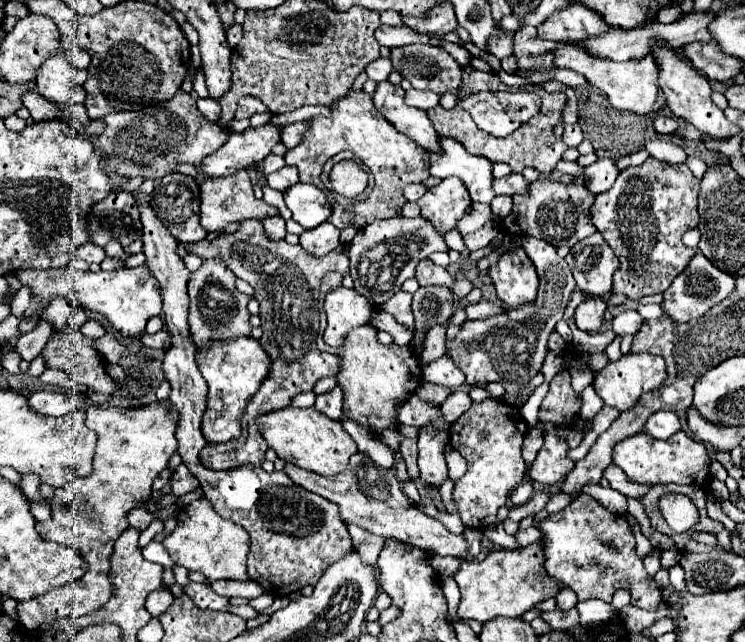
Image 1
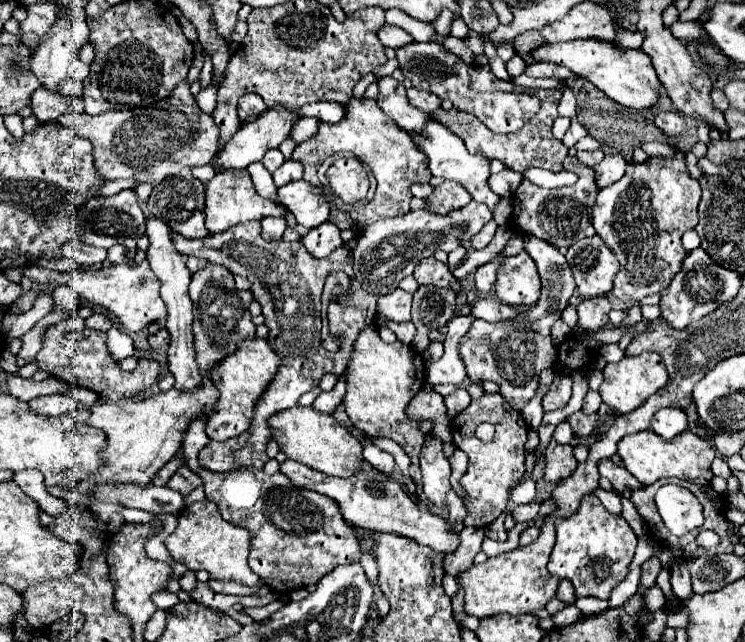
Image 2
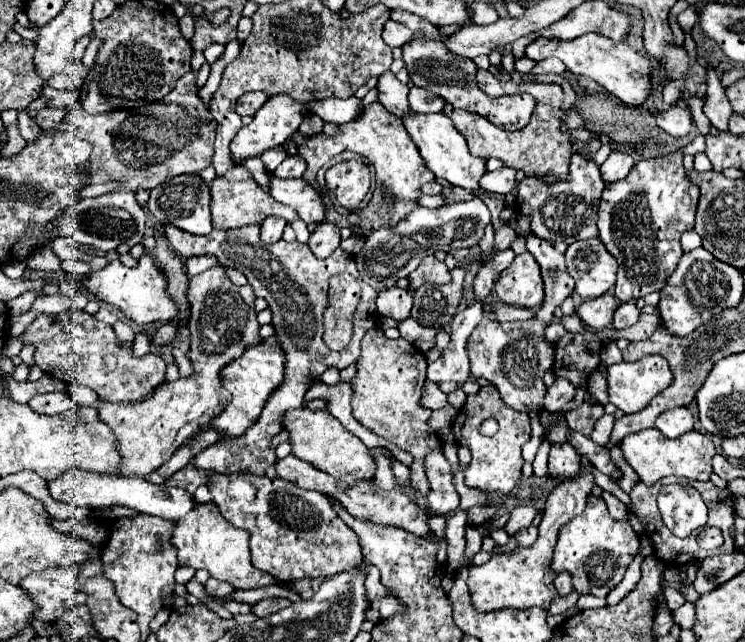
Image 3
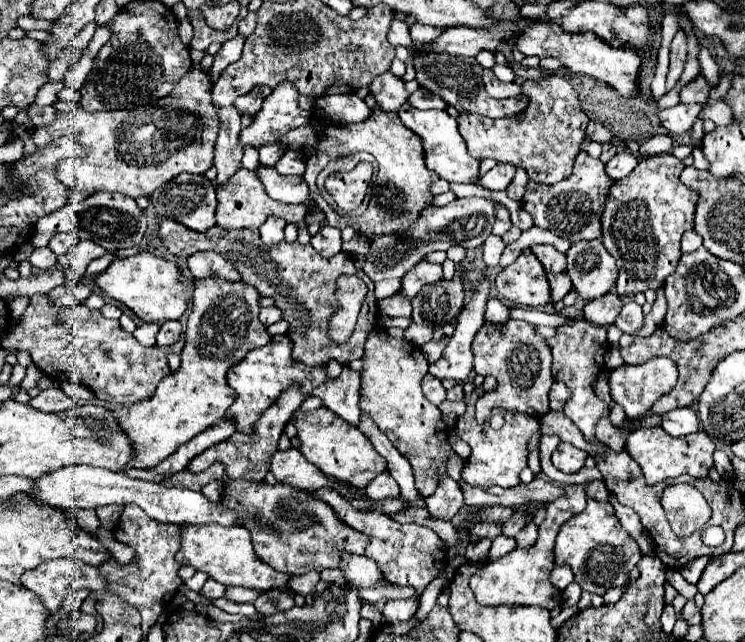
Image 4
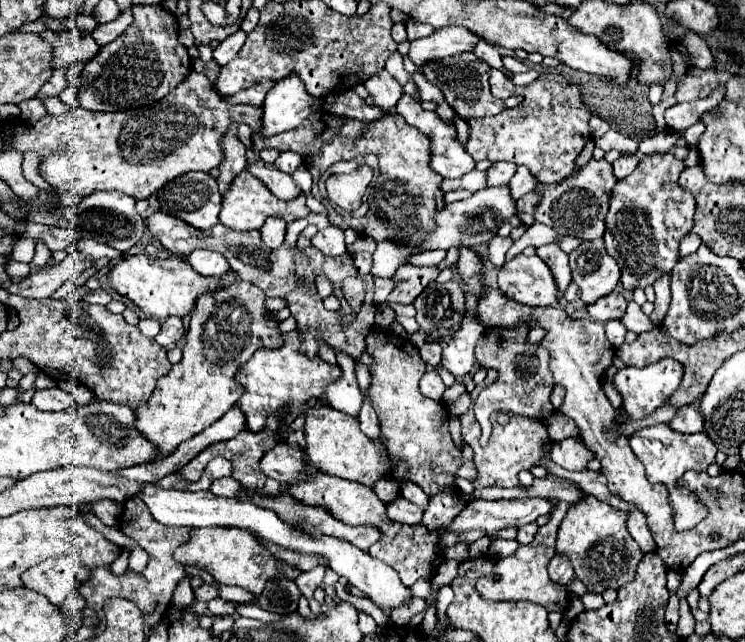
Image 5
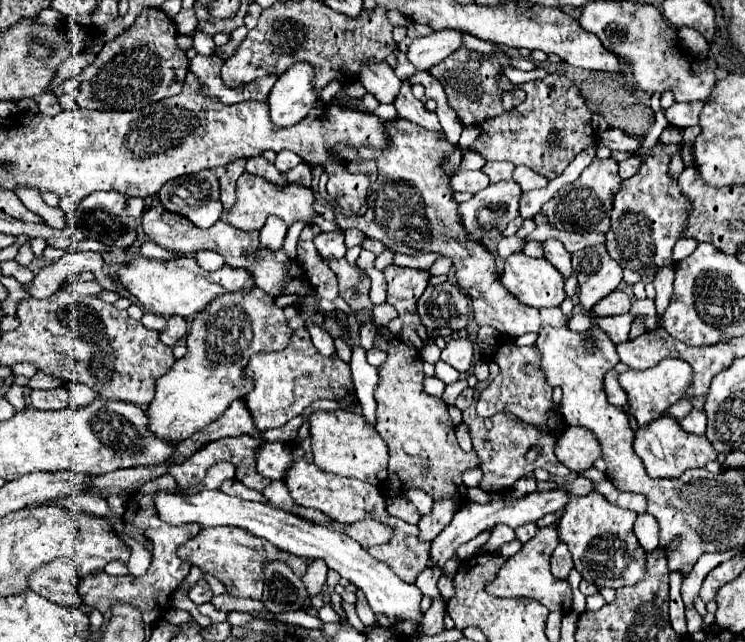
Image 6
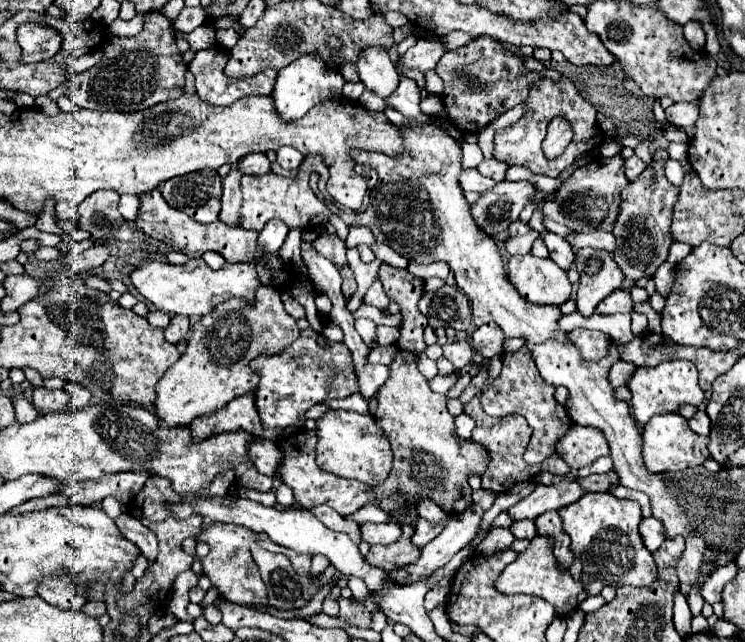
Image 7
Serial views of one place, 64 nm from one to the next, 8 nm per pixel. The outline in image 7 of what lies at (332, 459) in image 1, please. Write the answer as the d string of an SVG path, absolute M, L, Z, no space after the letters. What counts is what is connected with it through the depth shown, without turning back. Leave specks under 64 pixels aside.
M328 410L322 418L318 418L316 432L318 432L316 462L322 470L342 478L356 478L368 486L382 484L388 478L394 456L390 442L376 424L374 416L344 410Z

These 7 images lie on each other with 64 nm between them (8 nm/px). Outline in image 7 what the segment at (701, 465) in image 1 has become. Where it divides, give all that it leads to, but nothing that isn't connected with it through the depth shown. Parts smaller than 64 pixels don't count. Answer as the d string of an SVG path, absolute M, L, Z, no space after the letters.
M666 412L652 416L652 420L642 430L644 440L644 464L650 472L674 472L674 470L686 470L690 466L702 464L706 458L710 458L708 452L708 438L692 432L688 428L688 420L680 416L678 412Z

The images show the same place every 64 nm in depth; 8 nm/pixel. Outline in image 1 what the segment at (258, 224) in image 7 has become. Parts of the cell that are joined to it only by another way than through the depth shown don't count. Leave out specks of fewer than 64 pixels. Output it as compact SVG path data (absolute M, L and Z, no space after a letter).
M240 170L230 176L222 178L208 178L200 184L200 202L202 202L202 212L200 212L200 224L206 228L206 232L218 232L224 230L232 222L242 222L248 218L264 220L268 216L276 216L278 208L266 204L262 198L254 194L250 176L246 170Z

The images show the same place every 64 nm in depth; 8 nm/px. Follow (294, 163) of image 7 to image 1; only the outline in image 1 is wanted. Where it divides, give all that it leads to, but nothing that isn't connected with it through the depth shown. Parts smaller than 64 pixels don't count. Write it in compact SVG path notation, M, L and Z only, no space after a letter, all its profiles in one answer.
M284 166L278 172L268 174L268 184L280 192L284 192L284 188L290 188L296 182L298 182L298 168L296 166Z

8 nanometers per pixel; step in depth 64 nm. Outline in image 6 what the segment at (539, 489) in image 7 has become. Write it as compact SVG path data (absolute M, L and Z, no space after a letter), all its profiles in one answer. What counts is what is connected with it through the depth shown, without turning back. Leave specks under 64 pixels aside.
M552 488L552 490L546 490L546 492L532 492L532 494L526 494L524 498L518 498L518 500L510 500L510 502L502 502L498 498L494 498L490 504L474 504L474 502L468 502L464 504L464 508L460 508L452 522L440 532L440 536L436 536L430 544L430 564L436 566L436 568L442 568L450 558L456 556L456 550L470 542L472 538L476 538L482 530L486 528L494 528L496 524L508 524L510 528L516 528L520 524L526 524L526 522L536 522L538 518L542 518L544 514L558 514L564 510L564 506L572 500L574 496L570 492L564 492L562 488Z

